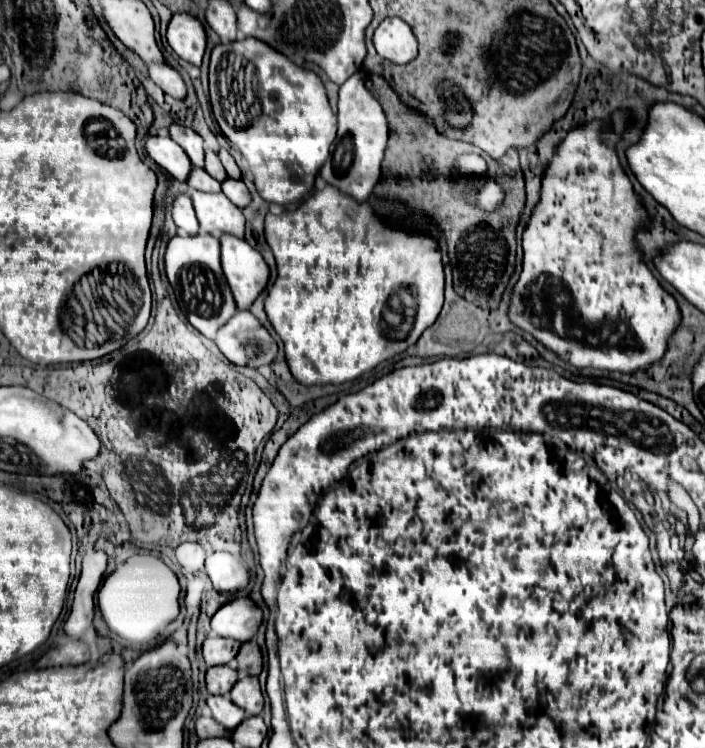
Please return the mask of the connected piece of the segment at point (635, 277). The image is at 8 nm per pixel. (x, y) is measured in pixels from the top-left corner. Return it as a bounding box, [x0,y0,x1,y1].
[510,120,678,372]

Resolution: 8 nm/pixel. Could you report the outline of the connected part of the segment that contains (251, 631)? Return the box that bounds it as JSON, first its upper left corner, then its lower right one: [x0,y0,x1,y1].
[212,598,262,642]

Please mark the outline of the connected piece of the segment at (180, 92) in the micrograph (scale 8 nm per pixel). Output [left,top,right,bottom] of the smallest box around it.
[146,62,186,100]

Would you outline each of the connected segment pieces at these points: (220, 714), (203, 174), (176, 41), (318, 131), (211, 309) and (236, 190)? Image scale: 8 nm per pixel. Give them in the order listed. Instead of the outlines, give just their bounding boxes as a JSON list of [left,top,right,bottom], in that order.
[[206,696,246,730],[186,168,220,192],[166,14,206,66],[210,38,338,206],[164,232,234,340],[222,178,250,208]]

